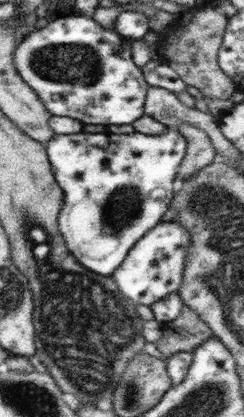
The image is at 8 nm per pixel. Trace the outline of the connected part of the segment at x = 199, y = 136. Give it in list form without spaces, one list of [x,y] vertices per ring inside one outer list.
[[[181,123],[176,128],[187,141],[186,155],[183,157],[177,171],[177,182],[181,184],[183,179],[193,177],[197,172],[202,171],[216,161],[216,154],[205,131],[192,127],[192,125],[187,123]]]

